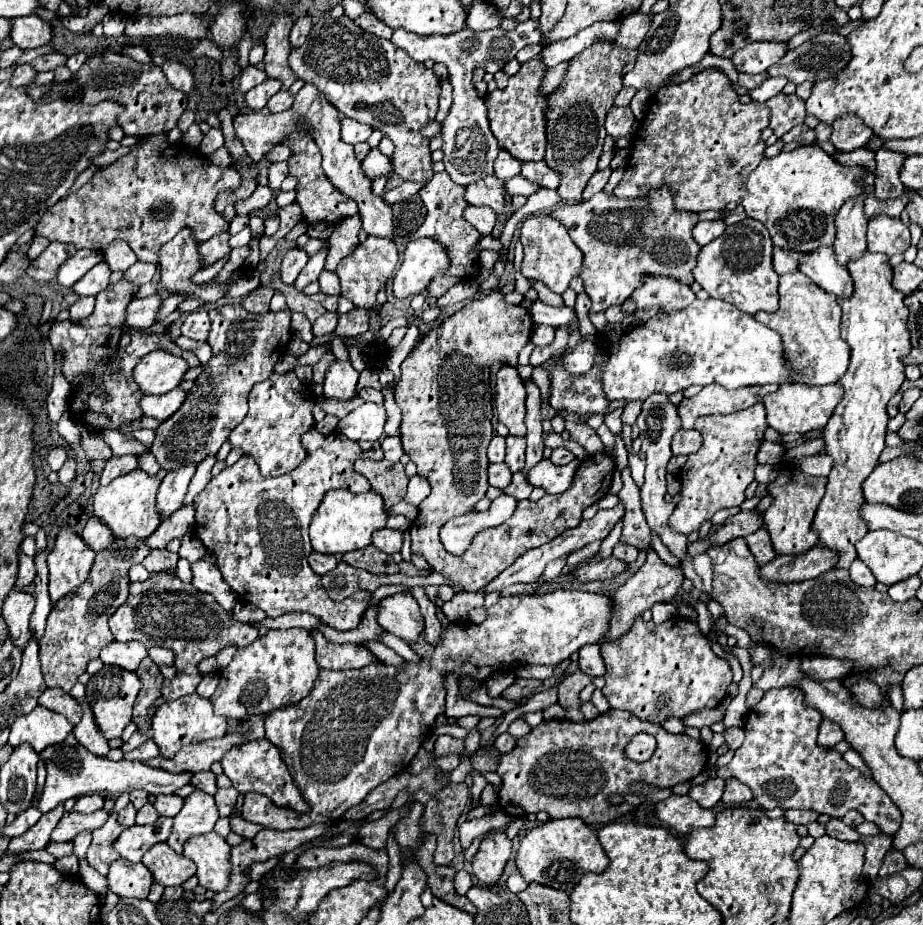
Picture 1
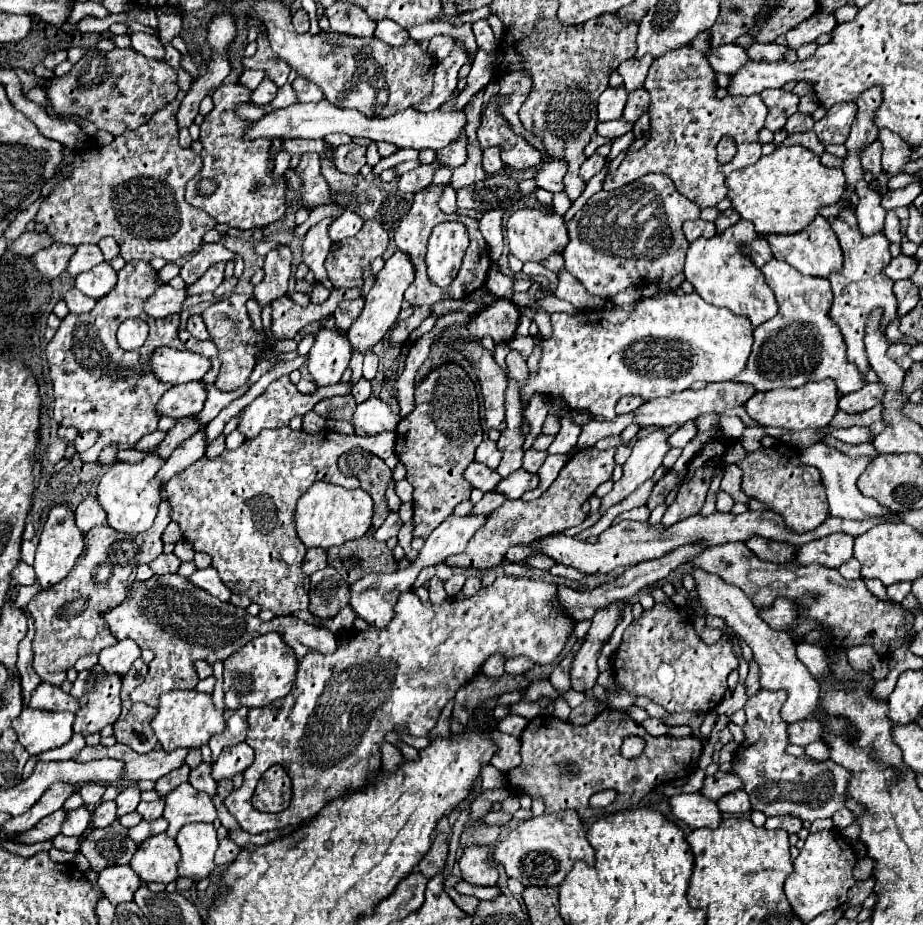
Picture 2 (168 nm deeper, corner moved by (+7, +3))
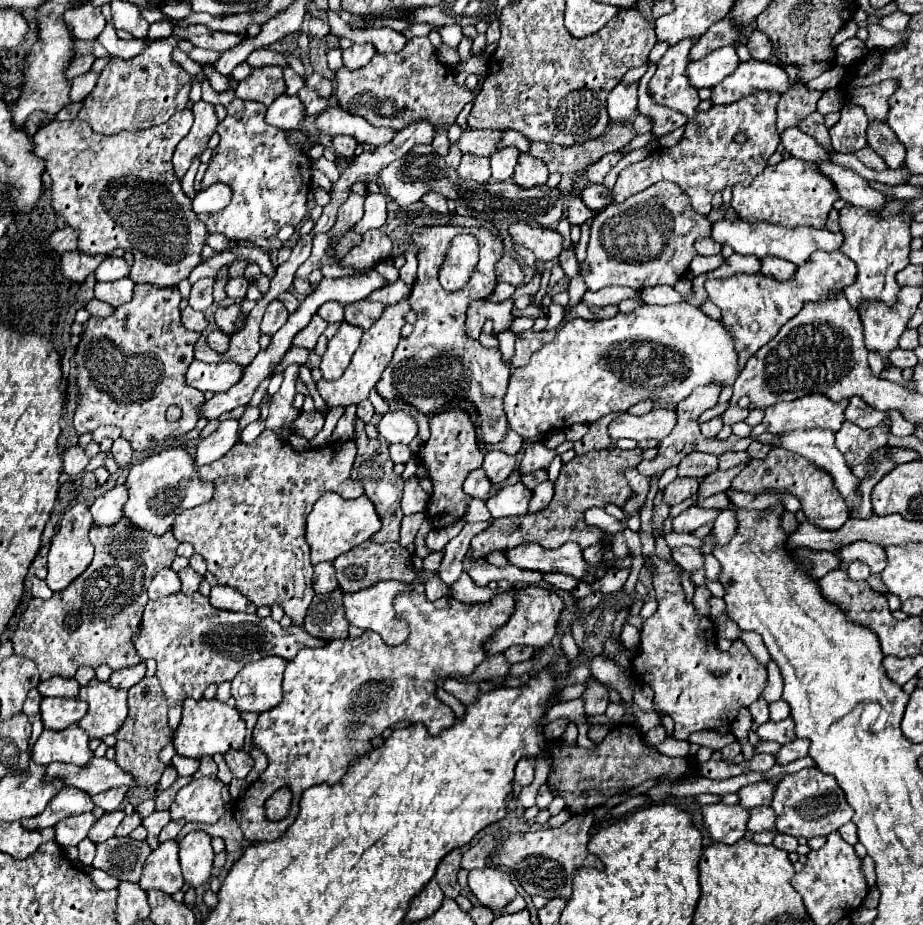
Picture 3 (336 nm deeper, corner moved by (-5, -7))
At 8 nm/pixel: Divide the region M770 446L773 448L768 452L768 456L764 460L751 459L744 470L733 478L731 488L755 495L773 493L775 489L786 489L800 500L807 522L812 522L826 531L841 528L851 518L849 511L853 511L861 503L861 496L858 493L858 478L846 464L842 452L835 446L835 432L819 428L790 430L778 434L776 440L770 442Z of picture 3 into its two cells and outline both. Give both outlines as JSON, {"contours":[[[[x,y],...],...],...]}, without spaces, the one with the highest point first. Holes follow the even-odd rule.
{"contours":[[[[796,429],[783,432],[776,436],[776,440],[770,442],[771,447],[784,448],[794,454],[798,454],[813,463],[818,469],[822,469],[831,474],[836,489],[842,494],[843,500],[846,501],[849,511],[853,511],[855,507],[861,503],[861,496],[858,493],[860,486],[858,478],[854,476],[851,467],[846,464],[844,455],[835,446],[835,432],[827,431],[827,429]]],[[[773,447],[764,460],[754,459],[733,478],[731,488],[751,494],[773,493],[775,489],[786,489],[790,494],[796,496],[801,503],[801,509],[806,515],[807,522],[816,524],[826,531],[841,528],[849,520],[850,514],[846,501],[842,494],[836,489],[834,480],[830,473],[818,469],[806,458],[785,450]]]]}

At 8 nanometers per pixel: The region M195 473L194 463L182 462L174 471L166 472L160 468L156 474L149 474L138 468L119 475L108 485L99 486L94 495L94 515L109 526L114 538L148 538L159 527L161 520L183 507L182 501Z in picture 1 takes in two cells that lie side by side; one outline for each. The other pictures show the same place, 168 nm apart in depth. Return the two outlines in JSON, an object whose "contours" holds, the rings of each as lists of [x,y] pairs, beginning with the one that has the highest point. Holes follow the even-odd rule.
{"contours":[[[[182,462],[174,471],[166,472],[156,493],[156,505],[161,520],[183,507],[182,501],[195,473],[196,465],[192,462]]],[[[138,468],[126,475],[119,475],[108,485],[99,486],[94,495],[94,515],[109,526],[114,538],[129,536],[148,538],[161,523],[156,505],[156,493],[165,474],[166,471],[161,468],[156,474],[146,473]]]]}

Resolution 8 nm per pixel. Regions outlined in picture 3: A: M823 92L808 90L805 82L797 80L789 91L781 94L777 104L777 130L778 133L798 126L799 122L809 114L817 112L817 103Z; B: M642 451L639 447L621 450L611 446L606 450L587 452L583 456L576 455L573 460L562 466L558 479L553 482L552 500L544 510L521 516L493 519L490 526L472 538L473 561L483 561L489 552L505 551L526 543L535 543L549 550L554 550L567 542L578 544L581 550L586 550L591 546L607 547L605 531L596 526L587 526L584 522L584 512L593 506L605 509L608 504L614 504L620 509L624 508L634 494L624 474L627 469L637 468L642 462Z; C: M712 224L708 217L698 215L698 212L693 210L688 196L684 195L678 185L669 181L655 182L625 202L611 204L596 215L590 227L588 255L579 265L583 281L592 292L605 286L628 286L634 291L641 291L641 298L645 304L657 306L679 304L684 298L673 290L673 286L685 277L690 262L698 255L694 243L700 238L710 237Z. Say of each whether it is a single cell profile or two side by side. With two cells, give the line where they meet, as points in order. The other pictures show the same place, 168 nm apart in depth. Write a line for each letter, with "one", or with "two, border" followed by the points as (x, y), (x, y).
A: one
B: one
C: two, border (672, 287), (661, 284), (646, 287), (641, 291)

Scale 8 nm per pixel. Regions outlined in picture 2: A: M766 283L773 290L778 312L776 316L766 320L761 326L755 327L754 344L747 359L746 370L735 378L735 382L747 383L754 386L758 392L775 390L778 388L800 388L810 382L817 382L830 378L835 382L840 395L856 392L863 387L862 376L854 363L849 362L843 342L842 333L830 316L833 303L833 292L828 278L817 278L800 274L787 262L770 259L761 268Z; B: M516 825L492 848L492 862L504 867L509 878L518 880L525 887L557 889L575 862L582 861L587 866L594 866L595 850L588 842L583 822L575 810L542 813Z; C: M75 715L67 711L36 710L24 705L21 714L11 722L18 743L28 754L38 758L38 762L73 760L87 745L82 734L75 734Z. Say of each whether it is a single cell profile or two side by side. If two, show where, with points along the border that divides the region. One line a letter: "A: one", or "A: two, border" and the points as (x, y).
A: one
B: one
C: two, border (74, 733), (59, 747), (41, 751), (36, 755)

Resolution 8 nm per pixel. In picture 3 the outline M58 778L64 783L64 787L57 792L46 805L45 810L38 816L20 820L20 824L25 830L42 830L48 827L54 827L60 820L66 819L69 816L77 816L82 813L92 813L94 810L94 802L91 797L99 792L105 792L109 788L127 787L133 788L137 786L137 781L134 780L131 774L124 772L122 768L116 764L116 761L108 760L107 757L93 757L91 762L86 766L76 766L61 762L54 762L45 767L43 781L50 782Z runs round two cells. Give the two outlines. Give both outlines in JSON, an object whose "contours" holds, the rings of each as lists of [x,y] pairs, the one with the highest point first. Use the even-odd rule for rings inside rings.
{"contours":[[[[93,757],[86,766],[76,766],[61,762],[54,762],[45,767],[43,781],[50,782],[58,778],[64,787],[72,786],[83,790],[93,797],[109,788],[137,786],[131,774],[124,772],[116,761],[107,757]]],[[[72,786],[63,787],[46,805],[45,810],[38,816],[20,820],[25,830],[42,830],[54,827],[60,820],[82,813],[92,813],[94,802],[91,796],[83,790]]]]}

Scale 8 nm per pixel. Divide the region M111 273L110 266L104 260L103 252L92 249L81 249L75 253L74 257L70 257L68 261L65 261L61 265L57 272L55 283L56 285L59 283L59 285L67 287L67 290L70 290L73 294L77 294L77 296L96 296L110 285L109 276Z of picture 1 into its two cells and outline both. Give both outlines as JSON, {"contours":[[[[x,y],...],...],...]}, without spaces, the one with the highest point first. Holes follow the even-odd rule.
{"contours":[[[[92,249],[78,250],[74,257],[70,257],[68,261],[61,265],[55,283],[71,290],[78,279],[84,277],[85,273],[88,273],[93,266],[102,263],[102,261],[104,261],[103,252]]],[[[107,262],[97,263],[93,266],[88,273],[85,273],[84,277],[78,279],[77,283],[73,285],[70,290],[71,293],[77,294],[77,296],[96,296],[101,291],[107,289],[109,284],[109,276],[112,271]]]]}

